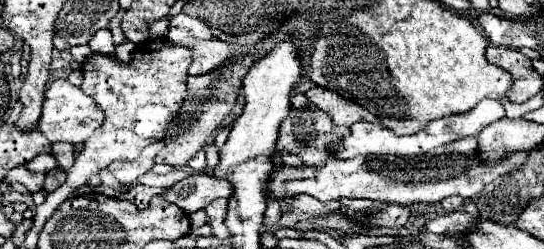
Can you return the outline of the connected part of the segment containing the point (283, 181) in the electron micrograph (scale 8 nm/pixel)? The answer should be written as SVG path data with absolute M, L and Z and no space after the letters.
M465 137L461 141L439 147L437 151L415 155L415 157L355 157L351 161L327 161L323 169L289 169L281 167L281 171L273 173L267 183L269 197L291 197L299 193L313 195L315 199L329 203L339 197L365 197L385 203L439 203L445 197L461 195L475 197L481 189L491 183L495 177L505 175L517 169L527 153L515 153L509 159L501 161L491 169L483 169L477 163L477 137Z

